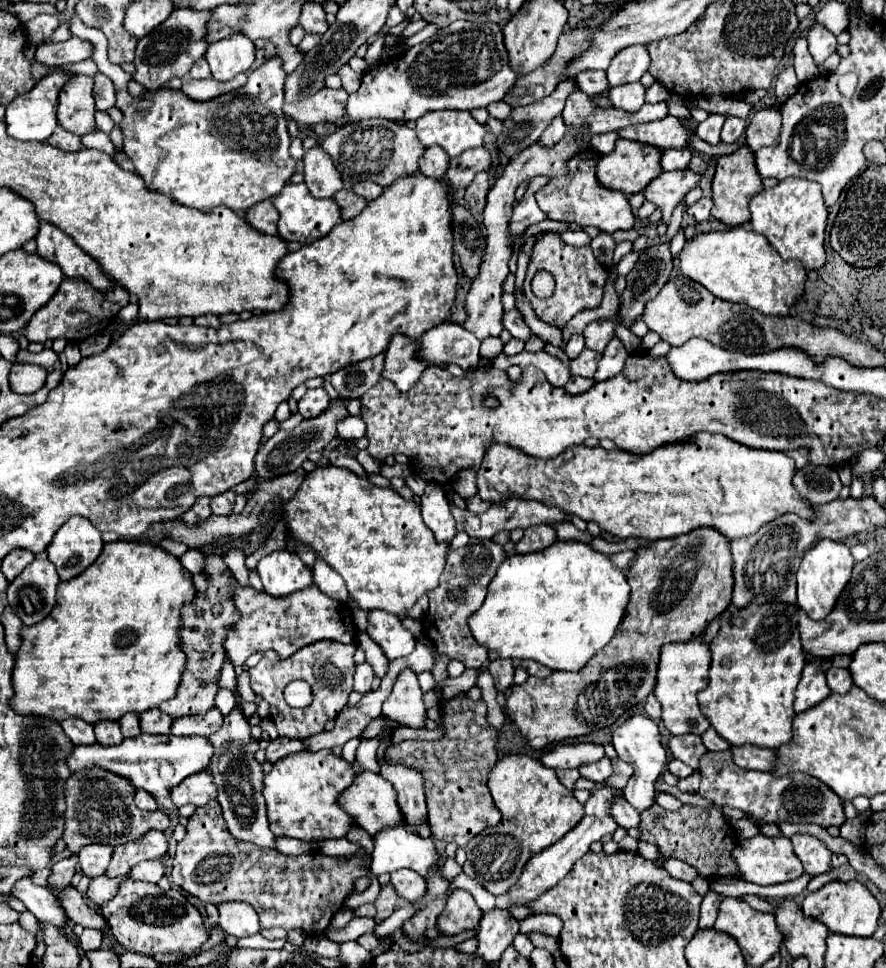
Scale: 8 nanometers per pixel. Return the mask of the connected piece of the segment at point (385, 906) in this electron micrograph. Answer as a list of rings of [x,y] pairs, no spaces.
[[[392,883],[382,885],[380,895],[378,895],[378,899],[374,901],[374,905],[376,905],[376,909],[378,909],[378,913],[376,913],[376,917],[374,917],[376,923],[380,923],[380,921],[384,921],[386,917],[392,915],[392,911],[394,911],[396,905],[398,905],[398,893],[394,891]]]

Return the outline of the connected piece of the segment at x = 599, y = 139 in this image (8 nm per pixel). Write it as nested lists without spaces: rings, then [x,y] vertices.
[[[610,131],[610,133],[604,133],[604,135],[594,135],[594,139],[588,141],[588,145],[590,145],[594,151],[598,151],[598,153],[604,155],[604,153],[610,153],[610,151],[614,149],[616,139],[618,139],[618,133]]]

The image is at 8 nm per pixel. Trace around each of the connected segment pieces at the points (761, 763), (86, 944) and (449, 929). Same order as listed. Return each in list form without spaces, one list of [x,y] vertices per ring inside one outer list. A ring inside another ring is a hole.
[[[730,747],[732,759],[738,767],[754,771],[770,771],[774,767],[776,753],[762,747]]]
[[[84,929],[80,935],[80,949],[82,951],[92,951],[98,949],[102,943],[102,933],[96,929]]]
[[[454,889],[452,895],[448,897],[444,911],[440,913],[436,927],[438,927],[440,935],[452,937],[462,931],[476,929],[480,923],[480,917],[482,917],[482,911],[476,905],[474,897],[468,891]]]

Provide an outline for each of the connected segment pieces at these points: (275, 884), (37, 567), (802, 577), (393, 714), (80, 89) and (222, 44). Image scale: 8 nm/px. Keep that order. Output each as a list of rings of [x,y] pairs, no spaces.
[[[212,801],[198,807],[190,817],[186,837],[176,845],[172,881],[204,903],[250,903],[260,917],[262,929],[284,927],[286,931],[302,929],[304,933],[322,933],[328,929],[344,899],[352,893],[354,881],[366,875],[366,863],[368,857],[364,851],[348,859],[320,853],[290,857],[276,849],[264,851],[264,847],[236,841],[226,829],[220,803]]]
[[[36,555],[36,559],[8,585],[8,603],[24,625],[36,625],[52,611],[58,583],[56,567],[46,555]]]
[[[822,539],[812,551],[808,551],[798,567],[798,607],[808,613],[810,619],[826,619],[836,605],[836,599],[844,591],[854,567],[854,557],[844,543]]]
[[[406,669],[398,675],[390,697],[382,705],[384,717],[410,727],[410,729],[424,729],[426,727],[426,707],[422,699],[422,689],[418,685],[416,675]]]
[[[76,75],[60,91],[58,103],[58,123],[74,133],[88,135],[96,129],[94,123],[94,97],[92,97],[92,79]]]
[[[244,33],[210,43],[206,51],[212,77],[218,81],[230,81],[234,75],[244,73],[254,63],[254,43]]]

